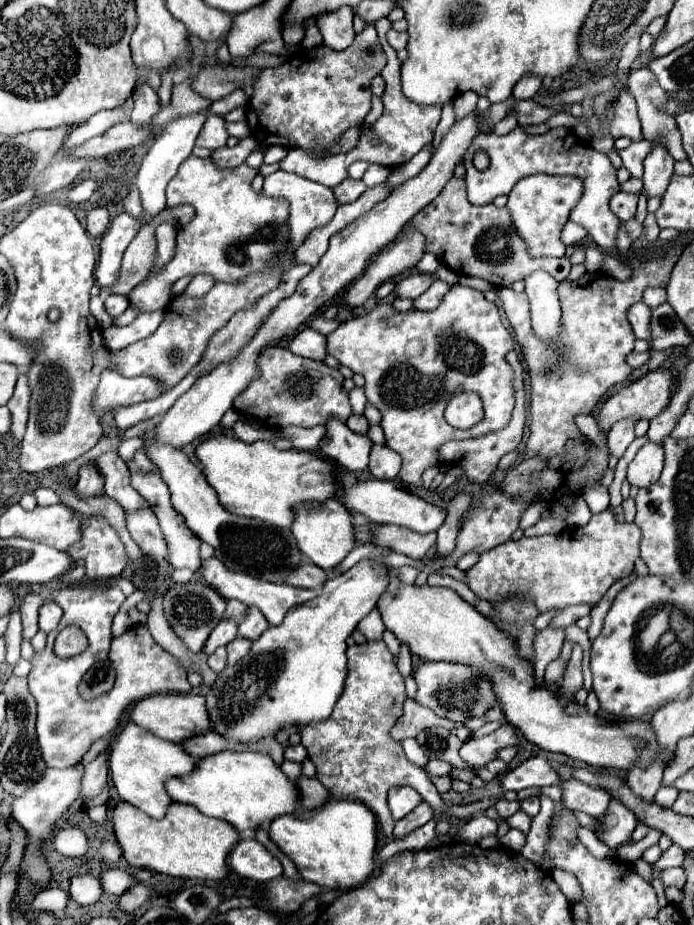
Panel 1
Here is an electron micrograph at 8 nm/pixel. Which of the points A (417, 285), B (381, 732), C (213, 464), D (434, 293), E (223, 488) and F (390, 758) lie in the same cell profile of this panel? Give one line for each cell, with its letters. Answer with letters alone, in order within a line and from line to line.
A
B F
C E
D

